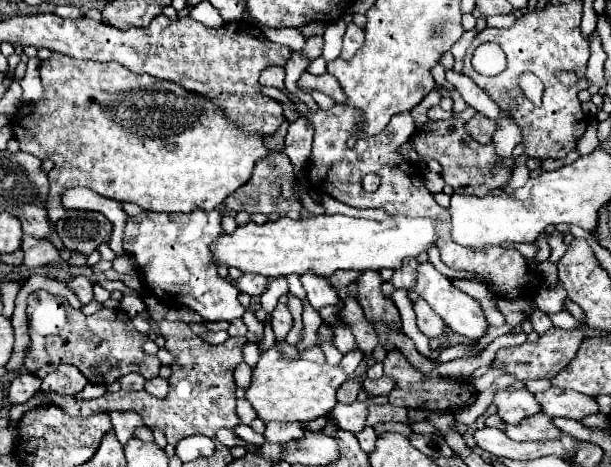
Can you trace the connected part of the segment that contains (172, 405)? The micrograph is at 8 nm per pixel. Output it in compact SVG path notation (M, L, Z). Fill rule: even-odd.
M147 295L143 298L146 310L157 325L160 323L162 337L157 337L155 342L159 348L165 346L174 354L172 376L170 376L170 392L164 400L158 400L146 390L142 392L106 392L104 396L96 400L72 400L70 396L60 396L56 392L42 392L40 396L48 396L56 406L60 406L70 416L90 416L94 412L114 412L114 410L136 410L144 416L144 424L150 428L160 428L168 444L178 444L188 434L208 434L212 440L214 434L220 428L234 430L240 424L240 418L234 410L236 404L236 382L234 382L234 366L242 362L242 346L246 338L228 338L224 344L208 344L200 336L196 336L186 322L170 322L163 320L168 311L164 302L154 295Z

